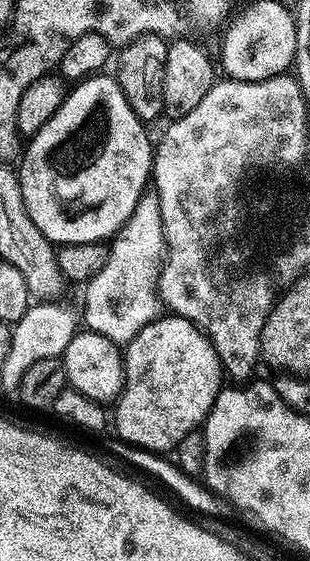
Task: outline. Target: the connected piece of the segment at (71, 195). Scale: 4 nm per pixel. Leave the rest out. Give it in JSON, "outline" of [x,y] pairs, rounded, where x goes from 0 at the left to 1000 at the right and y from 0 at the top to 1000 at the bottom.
{"outline":[[[319,130],[223,157],[194,194],[113,241],[94,242],[52,298],[77,373],[90,373],[90,387],[103,387],[116,408],[142,415],[155,431],[197,437],[365,428],[413,387],[426,387],[452,351],[474,346],[490,319],[497,262],[471,226],[426,187],[413,187],[377,139],[352,141],[342,130]]]}

